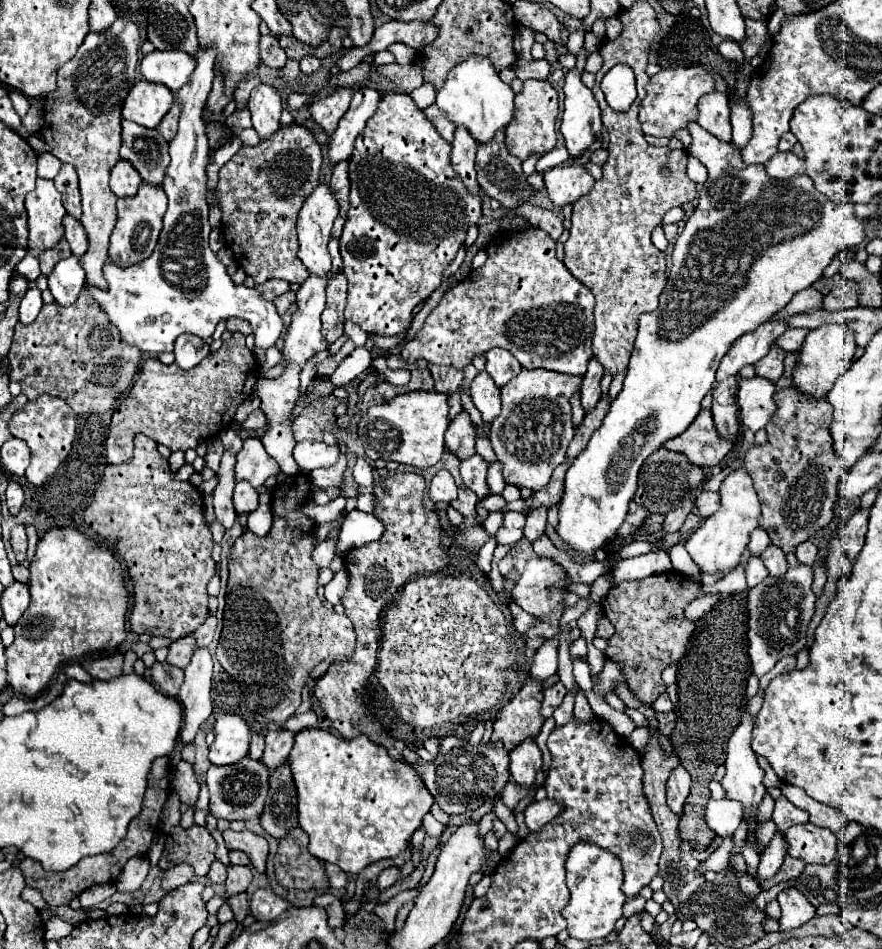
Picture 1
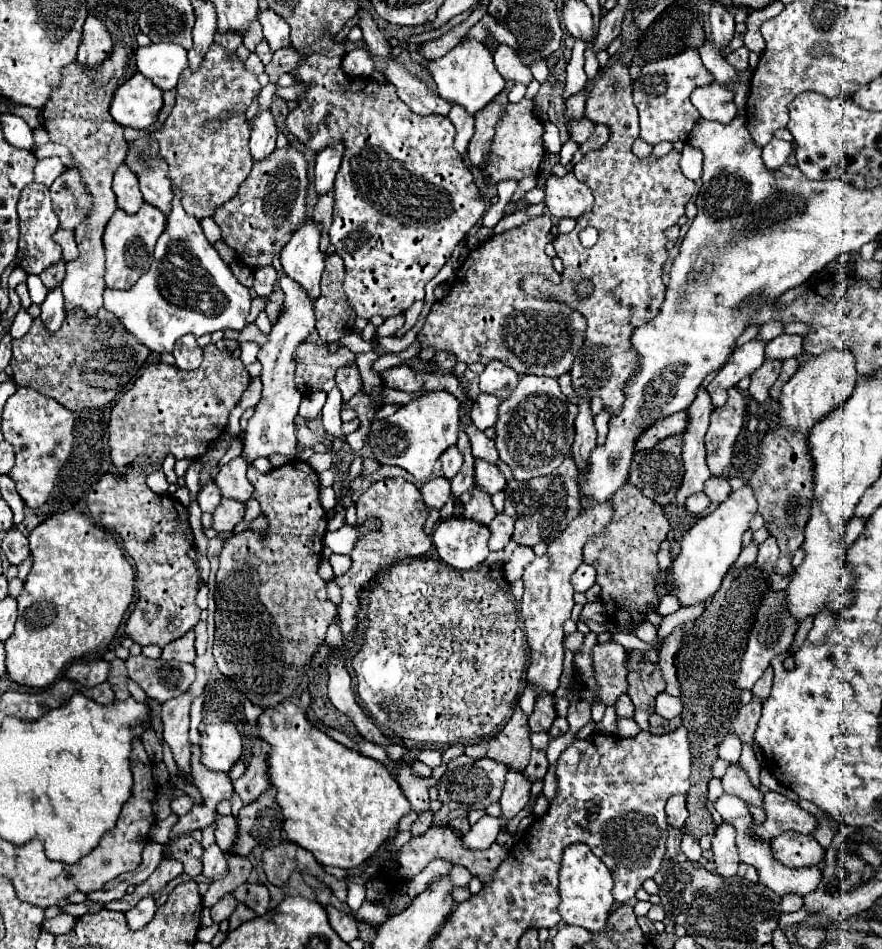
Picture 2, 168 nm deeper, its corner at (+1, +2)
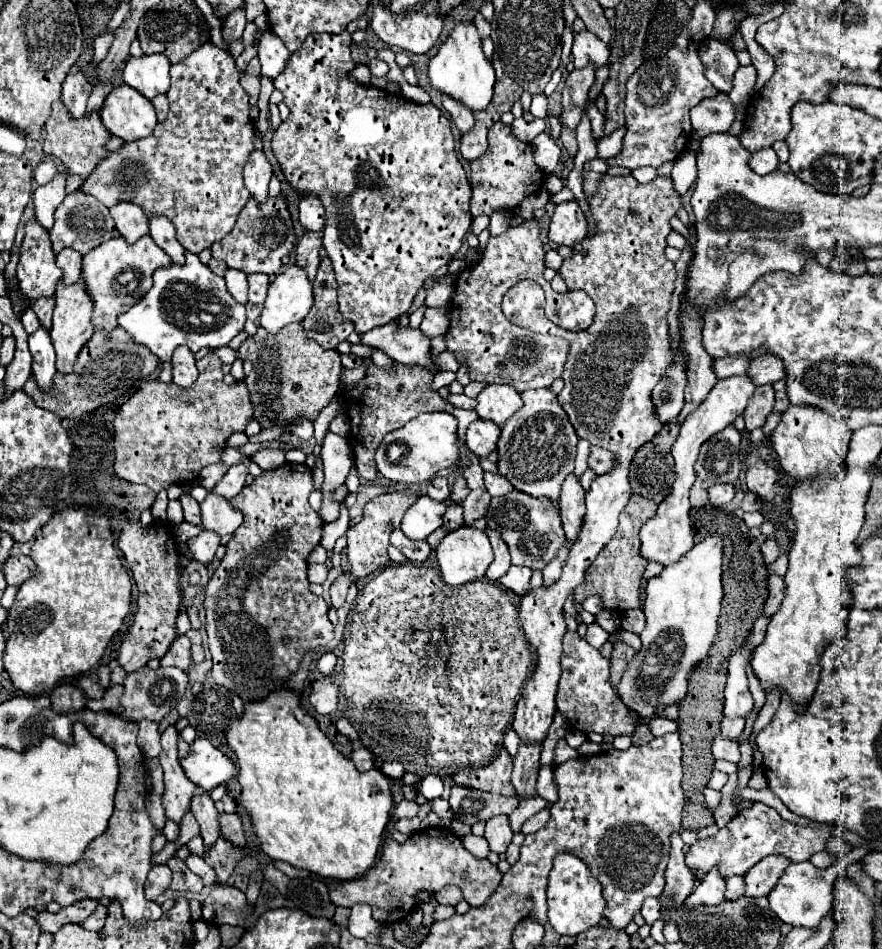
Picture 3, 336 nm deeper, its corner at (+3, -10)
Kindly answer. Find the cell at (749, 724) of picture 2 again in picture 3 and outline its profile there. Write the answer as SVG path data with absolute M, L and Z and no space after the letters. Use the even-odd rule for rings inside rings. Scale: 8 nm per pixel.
M717 735L715 741L713 741L713 757L725 759L725 761L731 761L731 763L739 763L739 745L725 741L721 735Z

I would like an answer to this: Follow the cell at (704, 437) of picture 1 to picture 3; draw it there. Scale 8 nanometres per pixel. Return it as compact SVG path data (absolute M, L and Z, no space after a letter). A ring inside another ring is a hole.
M591 447L587 463L595 475L603 475L605 471L609 471L609 467L613 467L613 455L609 455L609 451L601 447Z

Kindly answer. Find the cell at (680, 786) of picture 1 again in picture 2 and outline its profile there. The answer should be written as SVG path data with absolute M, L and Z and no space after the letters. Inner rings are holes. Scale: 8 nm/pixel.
M677 793L677 795L669 797L669 801L667 801L667 805L665 805L665 811L667 811L667 821L669 821L669 825L673 825L673 827L679 827L679 829L683 827L685 819L689 817L685 803L687 803L687 795L683 795L683 793Z

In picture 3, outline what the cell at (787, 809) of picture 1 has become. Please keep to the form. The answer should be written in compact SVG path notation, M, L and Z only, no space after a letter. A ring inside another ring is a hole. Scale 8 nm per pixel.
M753 803L749 809L743 809L737 813L723 829L719 829L717 835L699 839L689 847L685 853L685 865L691 869L697 881L703 881L703 877L717 865L719 875L723 879L731 875L745 875L755 863L759 863L767 855L783 855L791 863L807 861L813 853L823 851L833 837L831 827L827 823L811 823L811 825L797 825L791 821L785 821L773 807L763 803Z

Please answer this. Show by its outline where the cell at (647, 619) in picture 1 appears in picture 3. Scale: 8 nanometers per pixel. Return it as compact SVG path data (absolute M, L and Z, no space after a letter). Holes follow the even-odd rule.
M631 495L627 507L619 515L617 533L613 535L609 545L597 555L597 559L587 567L585 581L574 590L573 595L576 602L582 603L591 595L601 595L607 611L627 611L627 609L641 607L641 599L639 599L641 577L643 577L647 563L645 563L645 559L641 559L641 553L639 553L639 529L643 527L645 519L653 517L655 509L657 507L647 497Z

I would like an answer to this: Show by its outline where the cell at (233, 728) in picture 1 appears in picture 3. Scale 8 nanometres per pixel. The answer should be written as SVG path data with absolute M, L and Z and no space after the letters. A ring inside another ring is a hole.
M195 739L189 753L181 759L181 765L185 775L207 793L235 775L233 761L207 739Z

